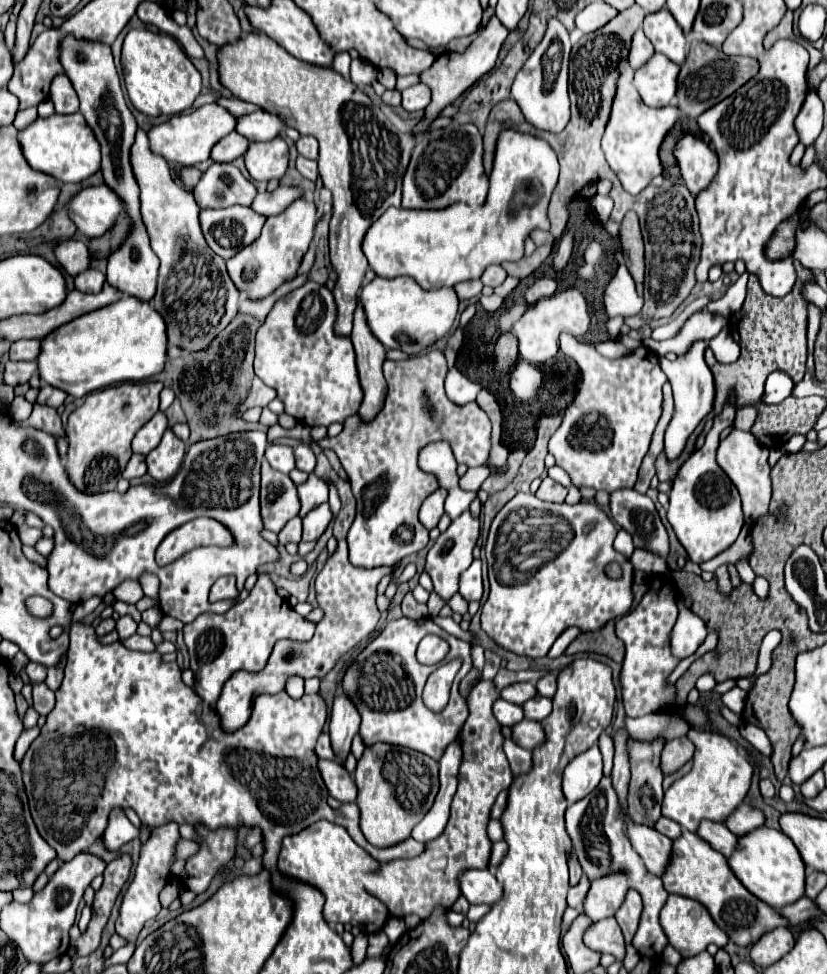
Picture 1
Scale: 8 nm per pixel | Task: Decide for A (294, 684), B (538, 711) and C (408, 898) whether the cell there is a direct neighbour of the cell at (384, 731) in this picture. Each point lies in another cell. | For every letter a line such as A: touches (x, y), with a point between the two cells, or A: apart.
A: apart
B: apart
C: touches (467, 716)

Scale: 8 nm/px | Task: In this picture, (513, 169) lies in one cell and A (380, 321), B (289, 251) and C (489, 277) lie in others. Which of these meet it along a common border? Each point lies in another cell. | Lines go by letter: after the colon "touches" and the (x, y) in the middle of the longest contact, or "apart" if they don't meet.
A: touches (416, 281)
B: apart
C: touches (487, 266)

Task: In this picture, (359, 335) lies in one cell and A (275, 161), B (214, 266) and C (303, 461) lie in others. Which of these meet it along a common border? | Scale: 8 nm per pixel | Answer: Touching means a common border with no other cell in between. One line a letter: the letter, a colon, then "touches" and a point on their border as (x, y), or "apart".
A: apart
B: apart
C: apart

